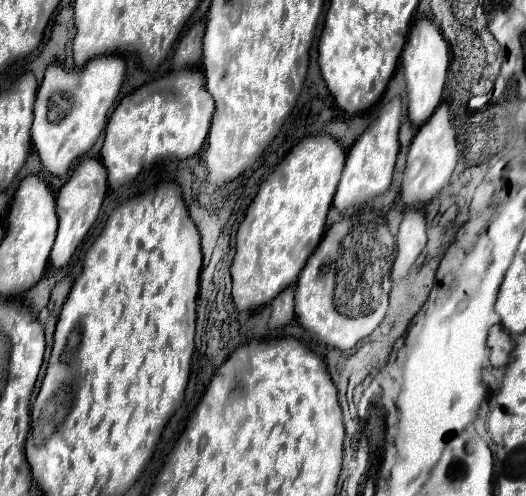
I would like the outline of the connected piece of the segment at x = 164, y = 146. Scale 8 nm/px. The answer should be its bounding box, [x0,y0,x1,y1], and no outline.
[101,68,215,188]

